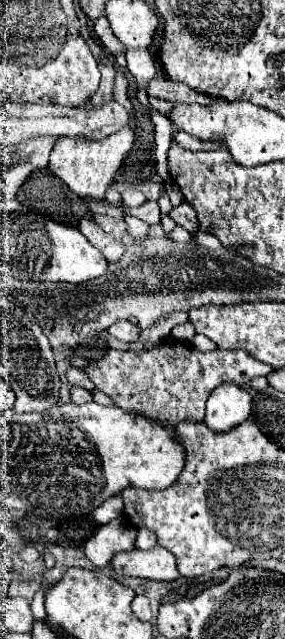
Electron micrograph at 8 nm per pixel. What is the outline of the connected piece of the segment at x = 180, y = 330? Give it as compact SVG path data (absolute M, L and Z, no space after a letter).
M190 322L176 326L174 332L172 332L172 336L174 336L178 342L184 342L184 344L190 344L192 338L194 338L194 334L196 334L196 332L194 332L194 326L192 326Z

